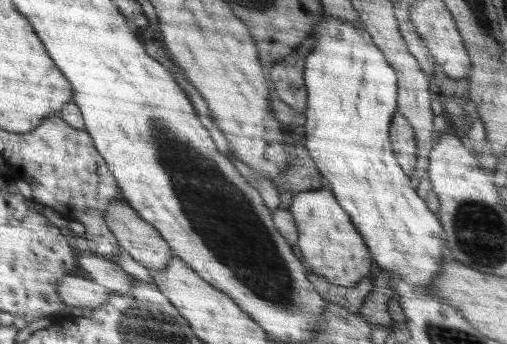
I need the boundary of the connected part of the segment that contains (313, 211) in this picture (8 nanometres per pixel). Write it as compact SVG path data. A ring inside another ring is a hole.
M324 187L296 193L288 209L296 222L298 246L309 270L331 284L347 288L367 279L373 266L372 254L331 190Z

